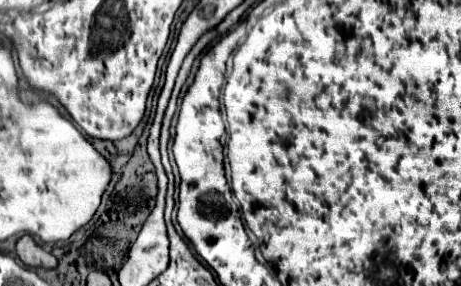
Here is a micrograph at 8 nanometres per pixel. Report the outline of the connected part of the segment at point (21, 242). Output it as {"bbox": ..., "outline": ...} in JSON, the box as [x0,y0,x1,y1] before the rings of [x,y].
{"bbox":[16,237,56,269],"outline":[[[20,237],[16,241],[16,253],[20,257],[20,261],[28,267],[46,267],[46,269],[54,269],[56,267],[56,257],[52,253],[48,253],[46,249],[42,249],[32,237]]]}

